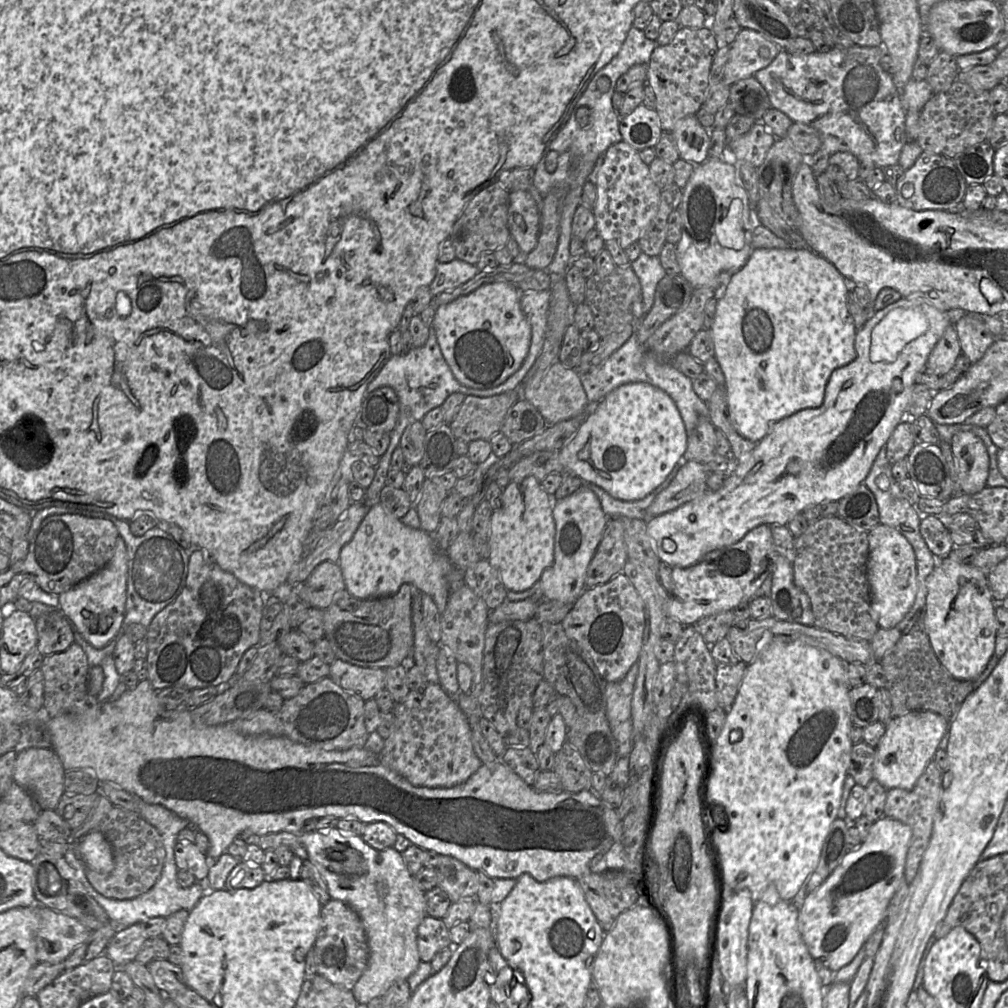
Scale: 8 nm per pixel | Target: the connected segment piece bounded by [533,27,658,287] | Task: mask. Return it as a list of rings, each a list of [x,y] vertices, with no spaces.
[[[631,27],[617,54],[591,78],[577,100],[577,107],[586,107],[590,110],[590,122],[585,127],[580,127],[575,120],[575,113],[570,113],[534,167],[533,185],[542,197],[552,189],[562,189],[563,191],[558,246],[553,261],[546,269],[550,276],[551,287],[560,279],[565,278],[566,271],[572,262],[570,255],[570,242],[573,238],[572,222],[574,213],[581,204],[583,185],[588,180],[596,161],[611,145],[622,140],[619,131],[620,114],[612,106],[612,95],[615,92],[616,82],[631,67],[648,65],[657,46],[656,41],[646,38],[643,31]]]

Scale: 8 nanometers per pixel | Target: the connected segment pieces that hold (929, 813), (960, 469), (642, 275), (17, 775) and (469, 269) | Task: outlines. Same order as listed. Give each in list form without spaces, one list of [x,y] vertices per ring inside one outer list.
[[[932,760],[928,763],[912,789],[893,788],[887,790],[883,816],[899,820],[908,825],[912,830],[904,870],[904,878],[908,884],[916,877],[923,855],[931,839],[937,801],[941,793],[941,781],[942,771],[935,760]]]
[[[959,431],[951,440],[957,461],[957,487],[964,494],[975,494],[986,486],[989,456],[983,441],[971,431]]]
[[[643,252],[630,265],[640,280],[642,305],[645,316],[654,304],[657,285],[666,276],[666,272],[658,256],[648,256]]]
[[[27,748],[17,754],[13,780],[27,790],[42,810],[55,810],[64,794],[65,769],[52,748]]]
[[[457,258],[449,263],[438,262],[435,267],[434,277],[429,284],[432,297],[465,284],[478,272],[476,265],[471,265]]]

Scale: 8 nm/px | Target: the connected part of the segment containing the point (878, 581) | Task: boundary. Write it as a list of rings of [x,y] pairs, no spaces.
[[[879,524],[868,532],[869,552],[866,573],[871,608],[879,628],[894,628],[907,614],[917,593],[916,558],[912,546],[897,530]]]

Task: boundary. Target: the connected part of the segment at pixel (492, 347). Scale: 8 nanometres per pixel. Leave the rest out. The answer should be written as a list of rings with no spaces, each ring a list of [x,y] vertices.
[[[495,282],[436,308],[432,328],[458,382],[470,388],[494,388],[521,367],[532,337],[531,325],[520,305],[522,294],[515,285]]]

